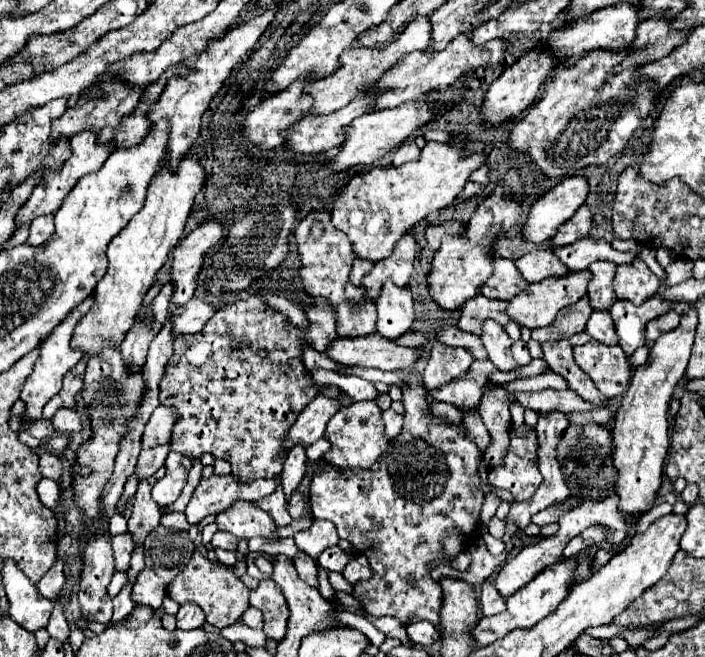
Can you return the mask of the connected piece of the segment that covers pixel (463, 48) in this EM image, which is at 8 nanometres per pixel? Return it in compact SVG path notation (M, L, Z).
M459 34L441 52L435 52L435 54L411 52L405 58L401 58L391 70L387 70L383 74L383 78L375 86L371 86L367 90L367 92L375 92L375 100L371 104L371 110L395 108L401 102L417 100L423 94L431 92L431 90L443 90L443 88L447 88L451 82L455 82L465 72L473 72L479 66L497 64L503 58L503 54L505 54L505 46L507 46L507 42L503 38L501 40L491 40L491 42L483 44L483 46L473 46L471 40L469 40L469 34Z

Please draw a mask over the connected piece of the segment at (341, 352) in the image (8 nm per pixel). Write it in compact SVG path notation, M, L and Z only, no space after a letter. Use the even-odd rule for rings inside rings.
M371 334L367 338L339 338L339 342L327 350L327 356L345 366L403 370L409 368L421 356L421 352L399 346L381 334Z

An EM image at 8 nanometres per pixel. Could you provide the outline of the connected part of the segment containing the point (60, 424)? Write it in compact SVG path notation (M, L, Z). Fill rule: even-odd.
M61 408L51 422L61 432L81 432L83 430L81 418L77 418L77 412L69 410L69 408Z

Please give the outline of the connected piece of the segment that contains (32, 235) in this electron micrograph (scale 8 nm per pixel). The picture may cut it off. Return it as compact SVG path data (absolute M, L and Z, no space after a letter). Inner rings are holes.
M39 216L35 218L35 222L31 222L27 244L41 246L43 242L47 242L51 232L53 232L53 216Z

